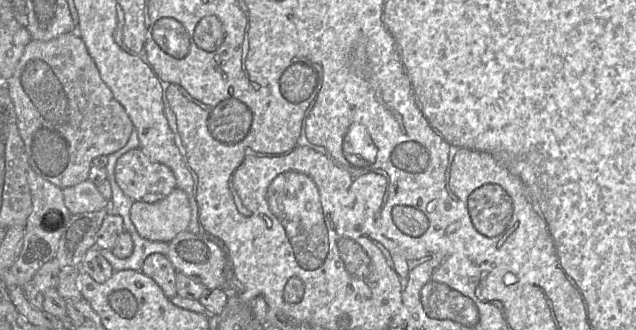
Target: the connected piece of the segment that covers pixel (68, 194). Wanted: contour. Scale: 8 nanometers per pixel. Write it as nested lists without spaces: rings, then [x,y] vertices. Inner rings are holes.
[[[90,179],[64,188],[62,192],[64,203],[71,215],[95,212],[109,207],[109,200],[103,197]]]

